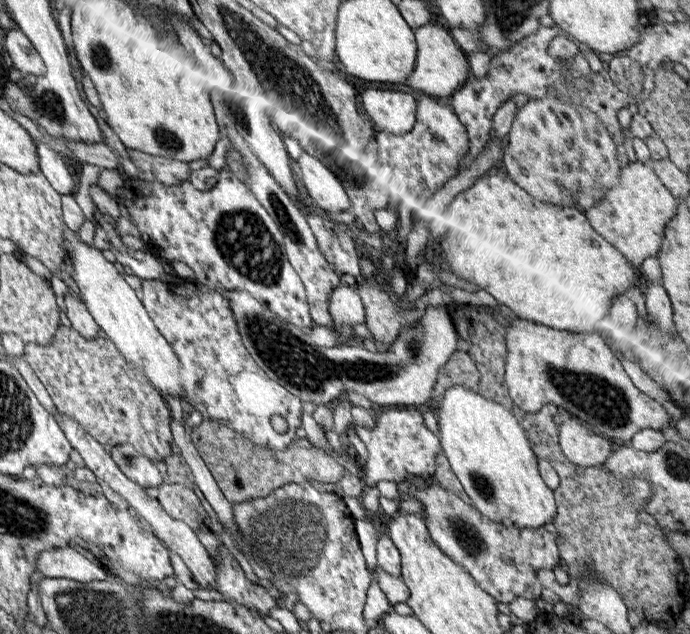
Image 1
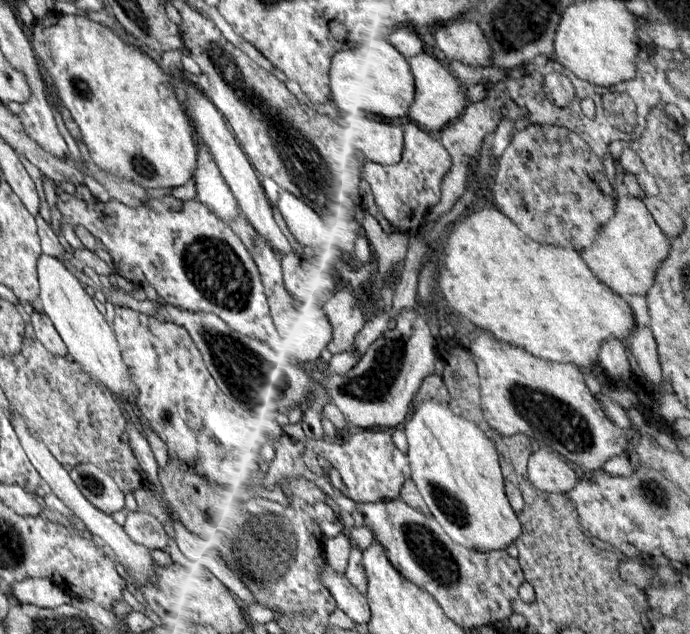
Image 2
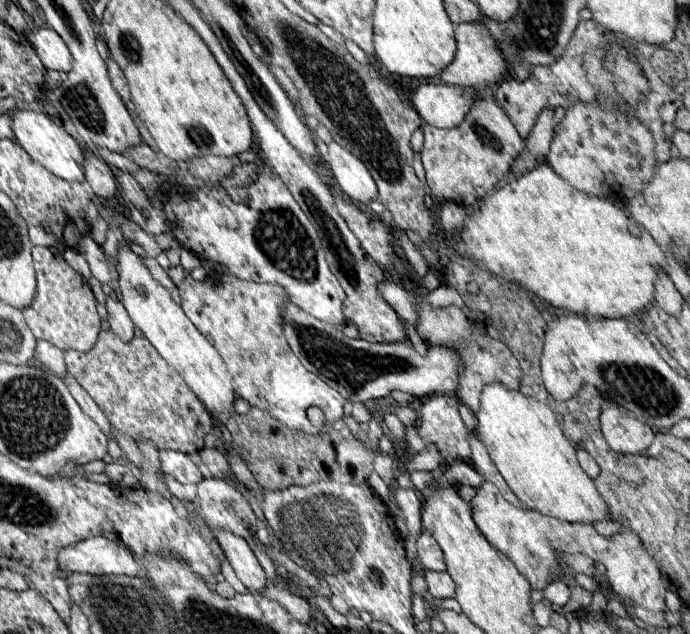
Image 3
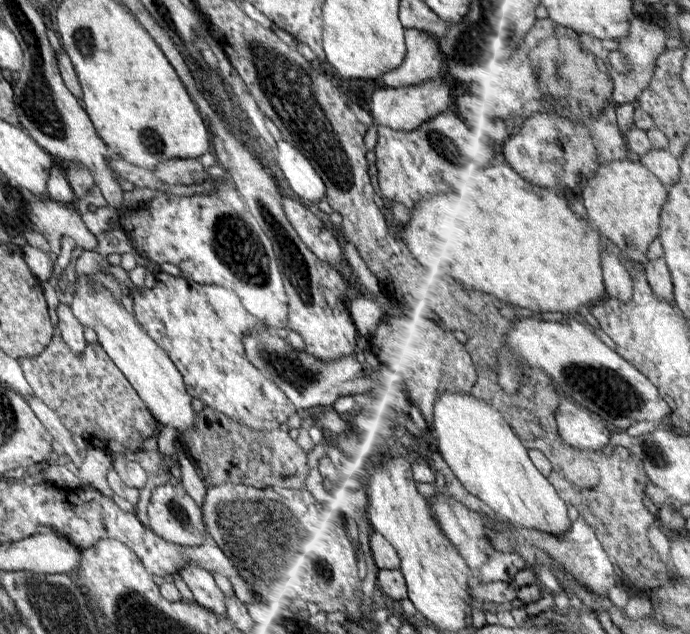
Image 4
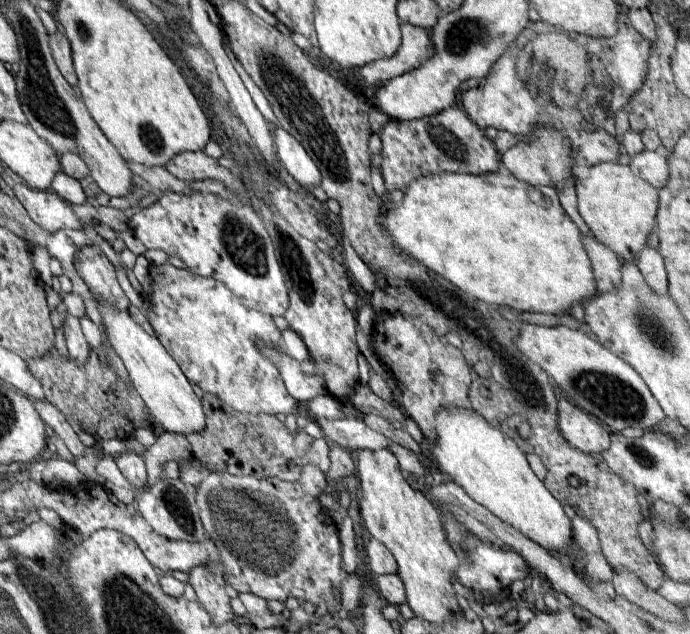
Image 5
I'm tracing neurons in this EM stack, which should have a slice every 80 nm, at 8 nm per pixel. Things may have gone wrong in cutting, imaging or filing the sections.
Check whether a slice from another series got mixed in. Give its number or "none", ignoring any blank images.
none

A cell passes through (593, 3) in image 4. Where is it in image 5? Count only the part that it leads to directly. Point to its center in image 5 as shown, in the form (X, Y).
(578, 6)

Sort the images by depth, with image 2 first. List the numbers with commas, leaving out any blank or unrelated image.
2, 1, 3, 4, 5

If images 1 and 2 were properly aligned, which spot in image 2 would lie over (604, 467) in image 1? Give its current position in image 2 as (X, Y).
(569, 492)

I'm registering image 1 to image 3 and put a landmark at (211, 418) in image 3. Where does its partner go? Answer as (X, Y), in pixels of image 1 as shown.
(170, 420)

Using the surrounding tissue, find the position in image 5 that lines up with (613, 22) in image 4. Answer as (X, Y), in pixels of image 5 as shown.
(611, 27)

